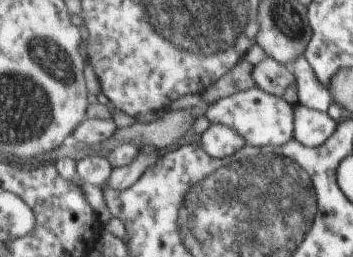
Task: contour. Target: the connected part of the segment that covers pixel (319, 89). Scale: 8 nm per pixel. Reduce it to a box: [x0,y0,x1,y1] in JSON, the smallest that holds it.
[291,54,335,112]

